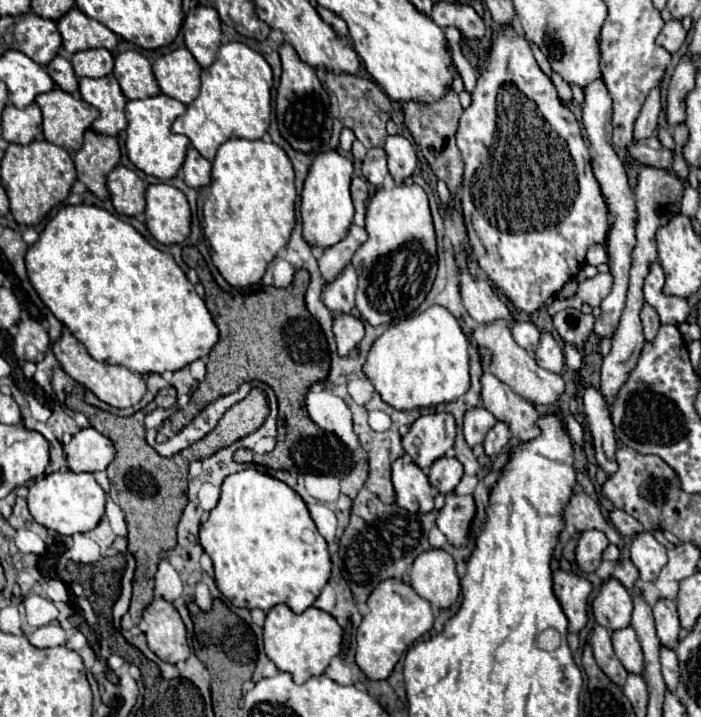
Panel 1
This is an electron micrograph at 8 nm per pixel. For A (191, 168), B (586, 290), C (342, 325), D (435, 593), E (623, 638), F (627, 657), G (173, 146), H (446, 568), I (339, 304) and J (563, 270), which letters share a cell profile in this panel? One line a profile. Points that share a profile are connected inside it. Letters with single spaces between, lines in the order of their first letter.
A
B
C
D H
E F
G
I
J

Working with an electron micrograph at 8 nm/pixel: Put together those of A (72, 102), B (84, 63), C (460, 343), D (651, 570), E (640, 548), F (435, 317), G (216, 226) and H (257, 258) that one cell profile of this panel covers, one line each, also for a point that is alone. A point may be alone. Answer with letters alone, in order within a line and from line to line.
A
B
C F
D E
G H

